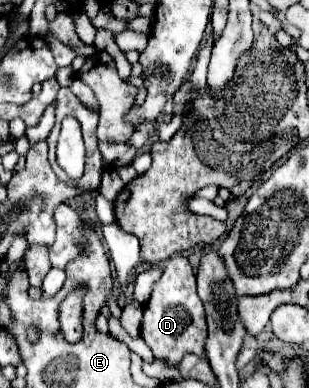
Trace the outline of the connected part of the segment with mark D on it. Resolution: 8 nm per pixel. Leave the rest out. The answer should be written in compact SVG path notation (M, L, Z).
M173 255L165 267L161 279L155 283L151 291L151 299L143 307L143 323L141 337L151 347L155 359L167 359L171 365L177 365L183 353L201 355L205 345L205 311L203 303L197 295L195 273L183 255Z

